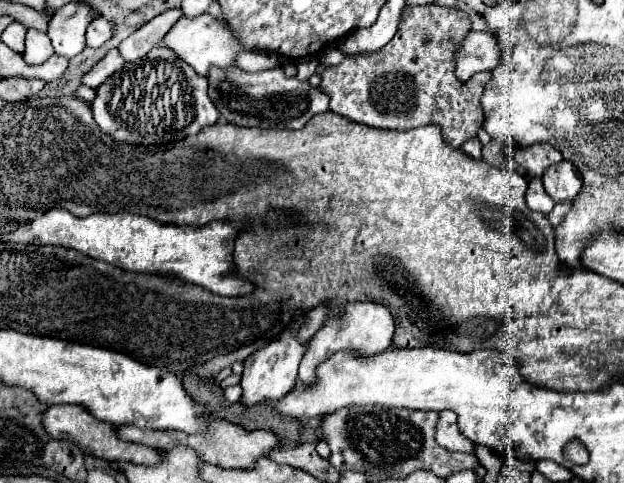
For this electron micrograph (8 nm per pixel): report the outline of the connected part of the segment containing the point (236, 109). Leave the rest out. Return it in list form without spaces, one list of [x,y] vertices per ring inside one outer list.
[[[240,67],[228,71],[212,69],[208,75],[208,93],[218,107],[224,121],[238,127],[258,127],[258,129],[302,129],[314,115],[328,111],[330,97],[320,89],[312,87],[308,81],[298,81],[288,77],[282,67],[248,73]]]

